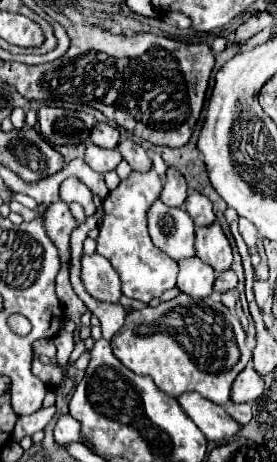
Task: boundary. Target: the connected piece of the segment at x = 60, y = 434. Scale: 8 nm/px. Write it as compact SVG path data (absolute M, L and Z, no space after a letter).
M65 414L65 416L59 416L57 424L55 424L55 442L59 446L67 446L71 442L79 442L79 444L89 444L87 438L83 436L81 432L81 424L71 416L71 414Z

